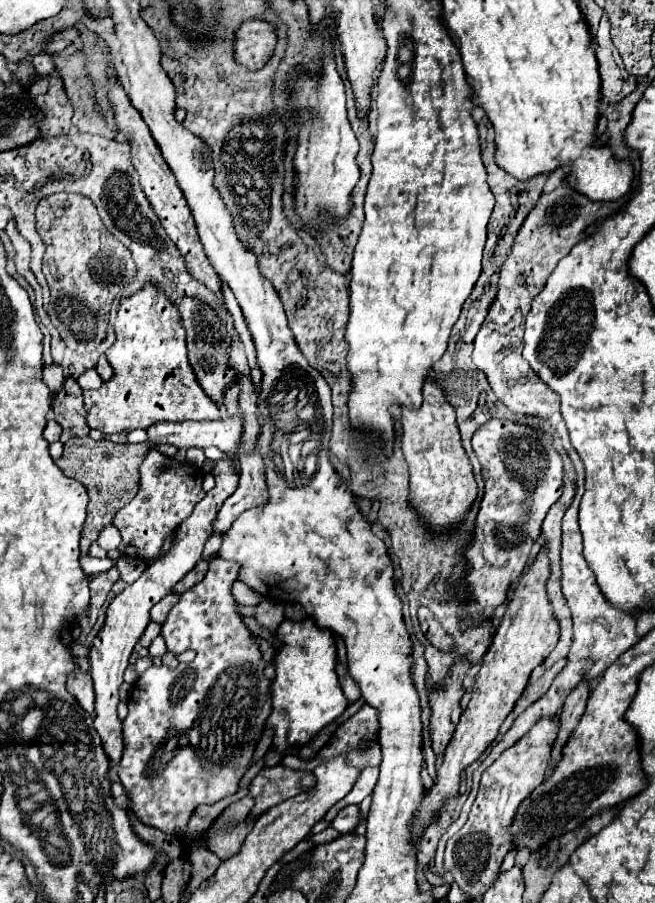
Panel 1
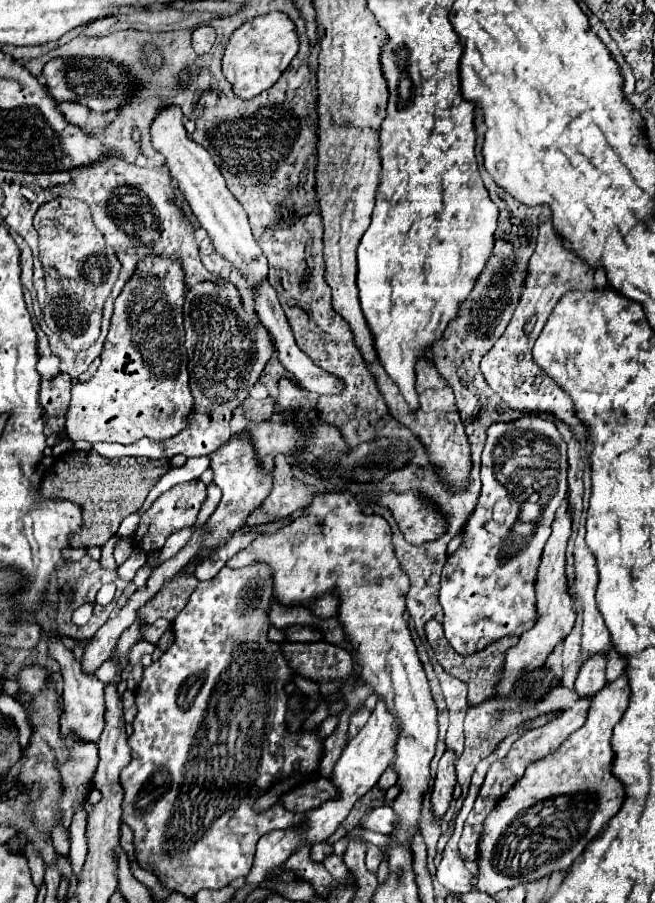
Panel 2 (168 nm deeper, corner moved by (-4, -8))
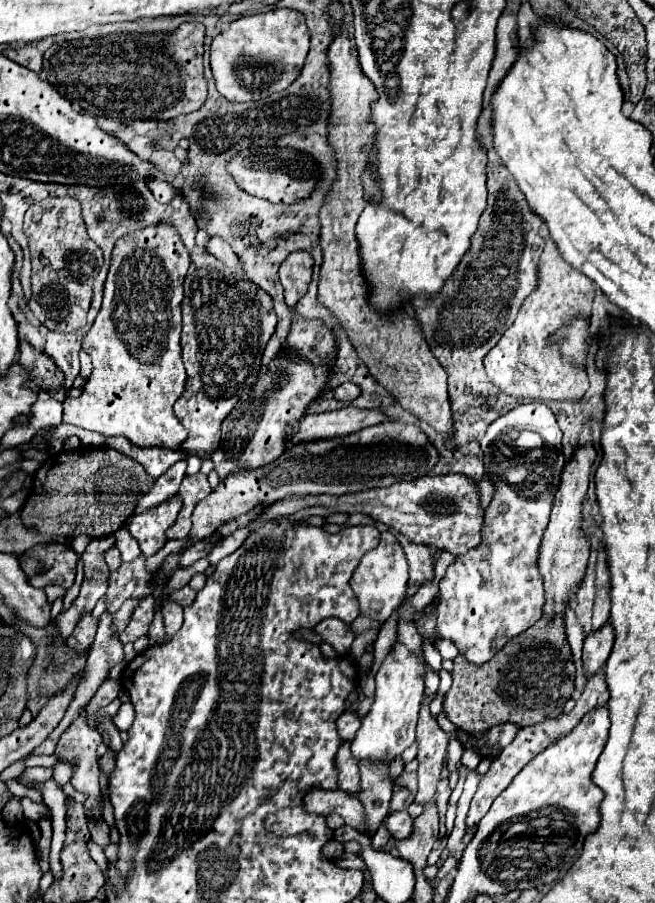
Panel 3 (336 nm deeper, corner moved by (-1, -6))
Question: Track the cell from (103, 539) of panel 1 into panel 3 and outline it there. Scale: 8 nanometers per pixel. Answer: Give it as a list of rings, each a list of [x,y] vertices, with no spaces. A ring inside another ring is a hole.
[[[111,547],[111,549],[105,553],[105,563],[107,563],[109,571],[119,569],[119,565],[121,565],[121,553],[119,553],[117,547]]]

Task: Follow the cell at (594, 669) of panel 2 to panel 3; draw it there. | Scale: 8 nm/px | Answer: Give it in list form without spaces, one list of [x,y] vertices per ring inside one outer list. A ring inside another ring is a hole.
[[[609,621],[599,631],[591,631],[589,635],[585,635],[583,665],[587,669],[587,675],[593,675],[603,669],[603,665],[611,653],[613,641],[615,641],[615,635],[613,635],[613,627]]]

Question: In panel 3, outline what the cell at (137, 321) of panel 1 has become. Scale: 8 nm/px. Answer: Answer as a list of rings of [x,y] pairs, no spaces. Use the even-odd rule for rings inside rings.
[[[155,223],[143,229],[137,229],[133,233],[127,233],[125,237],[121,237],[115,243],[113,255],[111,255],[111,265],[109,265],[109,273],[107,273],[107,281],[103,285],[103,305],[101,311],[95,317],[95,323],[91,325],[89,333],[83,337],[83,351],[89,353],[91,361],[93,361],[93,373],[89,375],[81,397],[67,397],[63,401],[63,423],[71,423],[101,435],[123,435],[127,437],[133,445],[139,447],[167,447],[167,449],[179,449],[181,443],[187,439],[187,431],[185,427],[179,423],[179,419],[173,413],[173,403],[181,397],[183,387],[185,387],[185,367],[181,363],[181,345],[179,345],[179,335],[181,335],[181,299],[183,299],[183,279],[187,275],[189,269],[189,251],[183,245],[179,233],[173,229],[173,225],[169,223]]]

